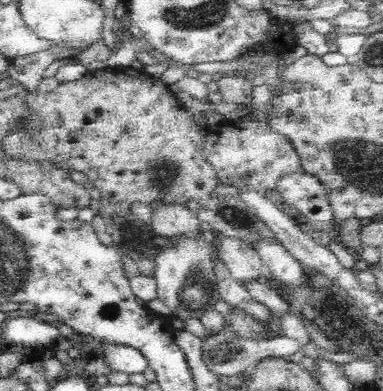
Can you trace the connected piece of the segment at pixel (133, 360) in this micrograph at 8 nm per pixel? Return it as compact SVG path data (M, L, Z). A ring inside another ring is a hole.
M105 343L104 356L106 362L110 364L112 371L118 373L144 373L148 369L148 360L140 350L136 350L124 345Z

